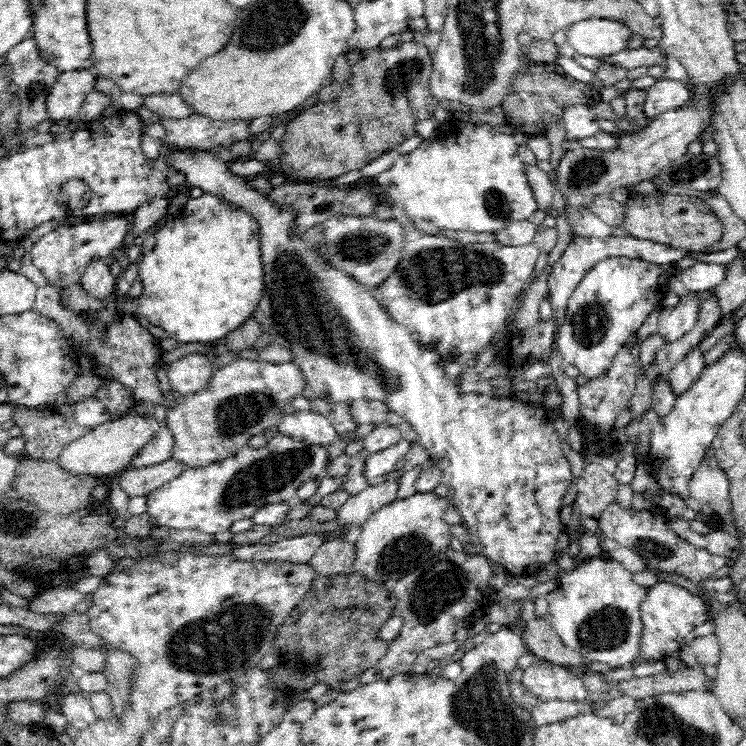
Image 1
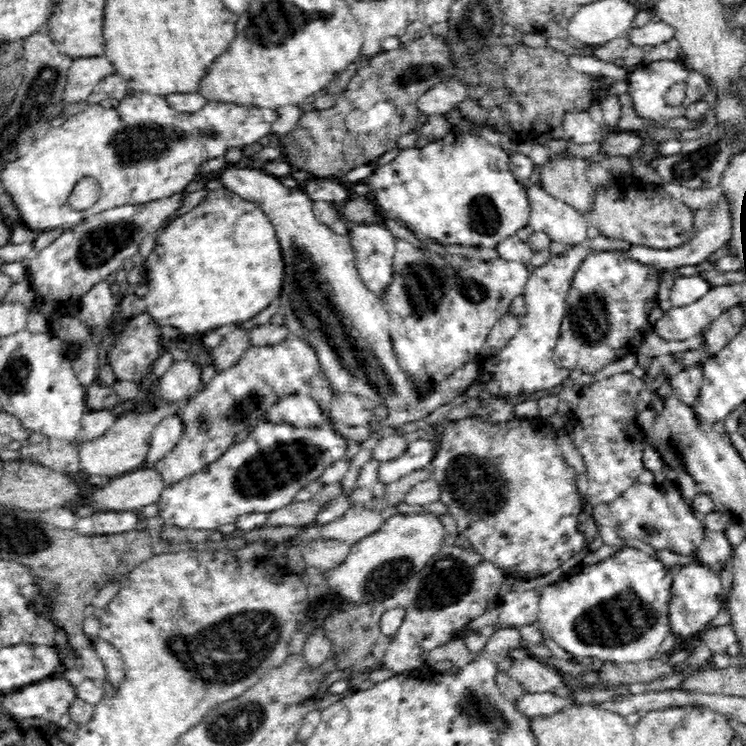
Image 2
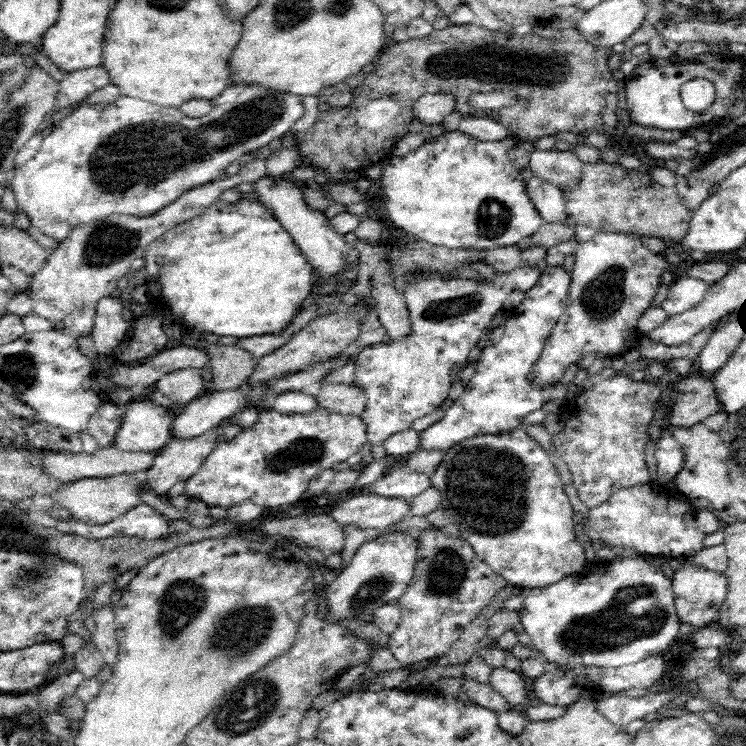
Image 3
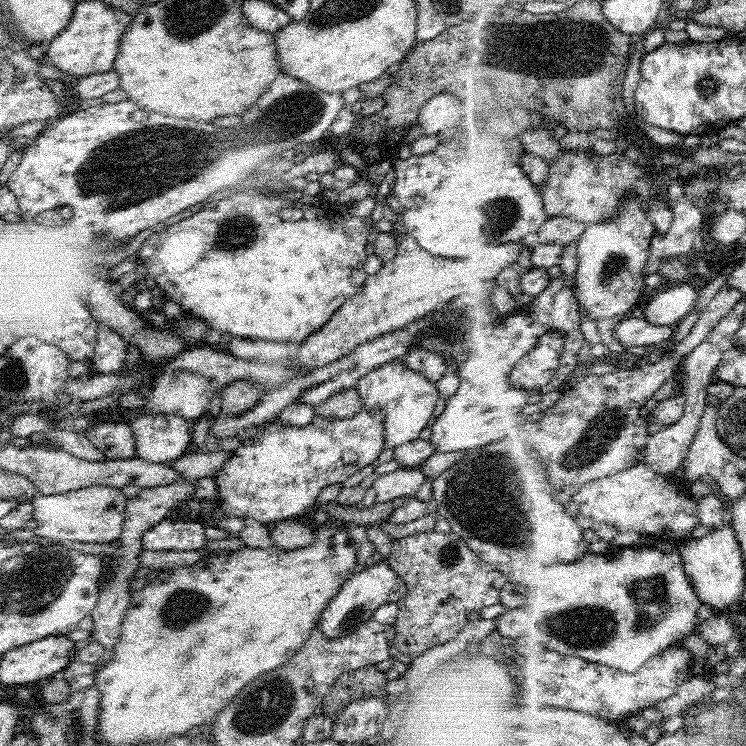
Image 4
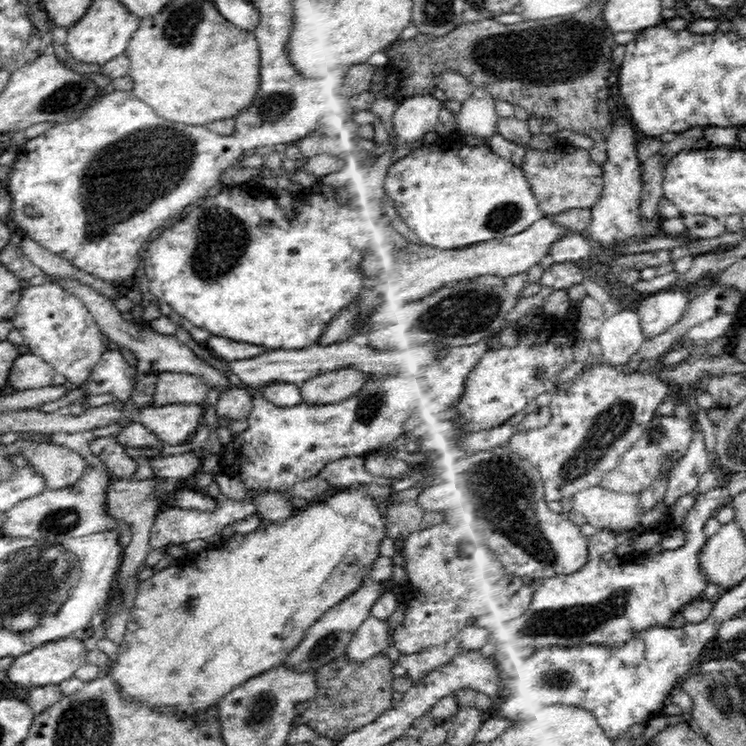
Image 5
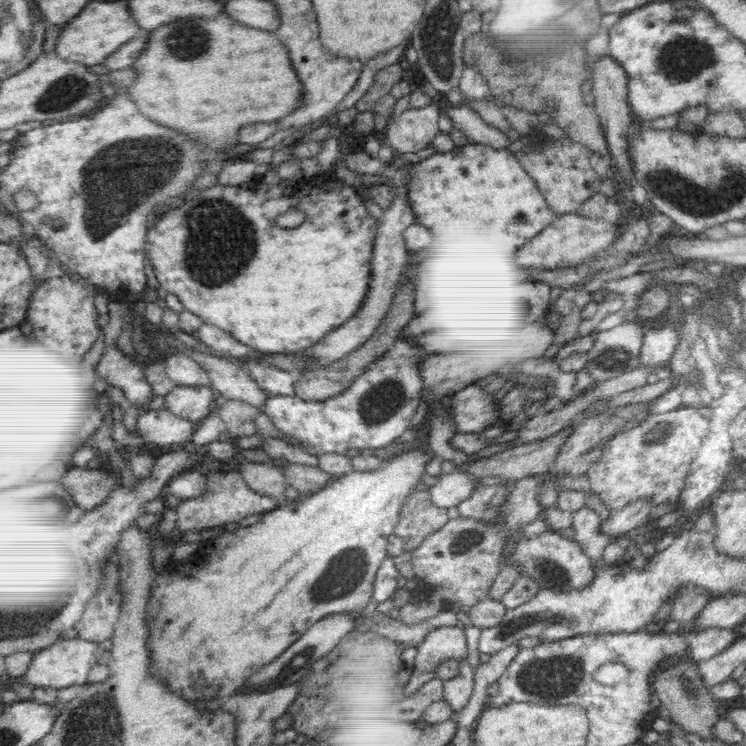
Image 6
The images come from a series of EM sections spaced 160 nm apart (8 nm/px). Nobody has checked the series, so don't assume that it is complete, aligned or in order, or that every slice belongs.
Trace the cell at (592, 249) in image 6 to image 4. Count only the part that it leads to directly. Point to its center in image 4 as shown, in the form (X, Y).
(412, 284)

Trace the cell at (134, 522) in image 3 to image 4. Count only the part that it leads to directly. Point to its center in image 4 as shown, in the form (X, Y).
(169, 536)

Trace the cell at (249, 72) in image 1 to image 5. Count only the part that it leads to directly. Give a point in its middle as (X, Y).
(355, 4)

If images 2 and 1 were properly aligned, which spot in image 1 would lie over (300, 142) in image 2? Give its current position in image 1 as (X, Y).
(303, 142)

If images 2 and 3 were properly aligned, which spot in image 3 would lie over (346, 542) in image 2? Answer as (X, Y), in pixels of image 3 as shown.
(347, 536)

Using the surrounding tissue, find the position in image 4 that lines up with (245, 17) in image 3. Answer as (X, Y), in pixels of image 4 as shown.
(270, 30)

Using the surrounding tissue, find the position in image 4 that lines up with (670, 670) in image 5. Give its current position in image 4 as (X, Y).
(684, 681)

